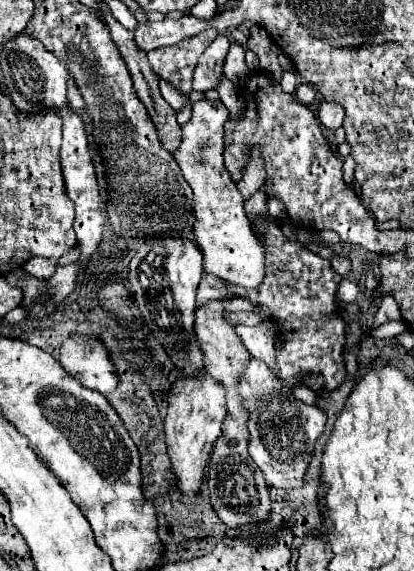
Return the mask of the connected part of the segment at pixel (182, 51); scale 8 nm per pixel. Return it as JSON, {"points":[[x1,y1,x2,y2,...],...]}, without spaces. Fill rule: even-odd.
{"points":[[206,29,194,37,188,37,176,45,158,47,148,51,148,61,158,79,168,81,178,93,188,95,192,91,190,77,202,51,218,35,216,29]]}

